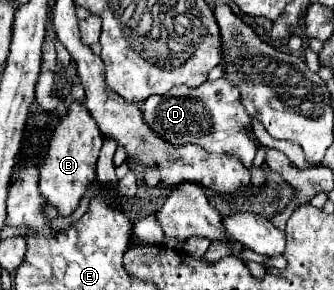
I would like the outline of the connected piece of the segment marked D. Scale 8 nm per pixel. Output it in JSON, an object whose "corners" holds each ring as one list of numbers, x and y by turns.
{"corners":[[226,79,206,81,196,89,174,87,164,95,152,95,142,103,142,113,146,125,164,141,172,145,194,143,208,153,228,153,236,155,244,167,252,167,256,155,256,143,252,139,252,119,242,109,240,93]]}

